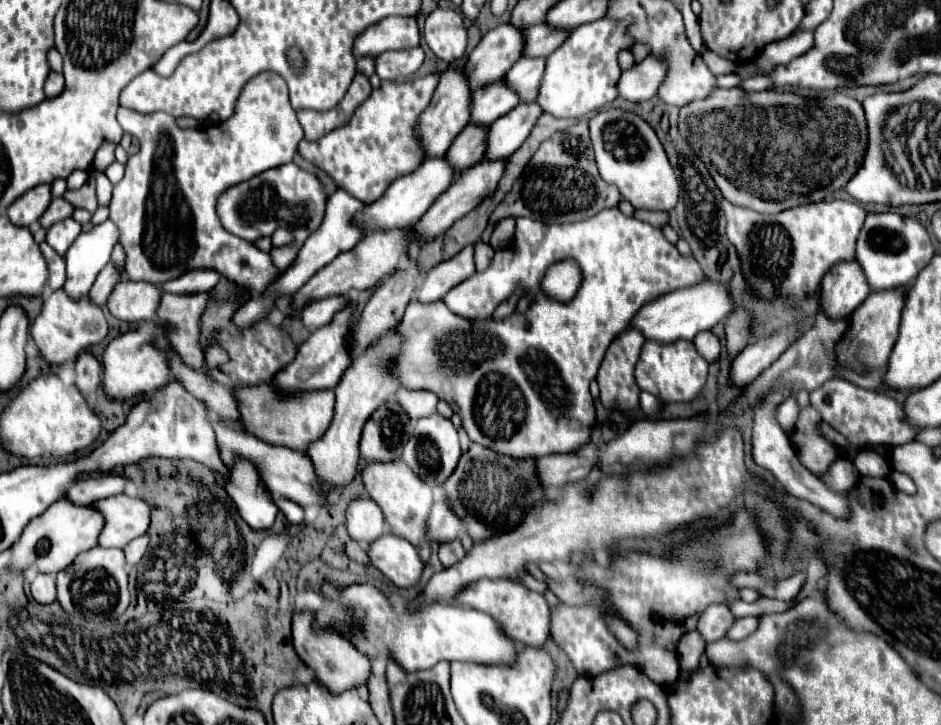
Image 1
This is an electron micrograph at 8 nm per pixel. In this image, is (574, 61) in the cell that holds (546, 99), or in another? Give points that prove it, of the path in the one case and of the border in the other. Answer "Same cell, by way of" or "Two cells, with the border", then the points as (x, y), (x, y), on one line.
Same cell, by way of (558, 97)

